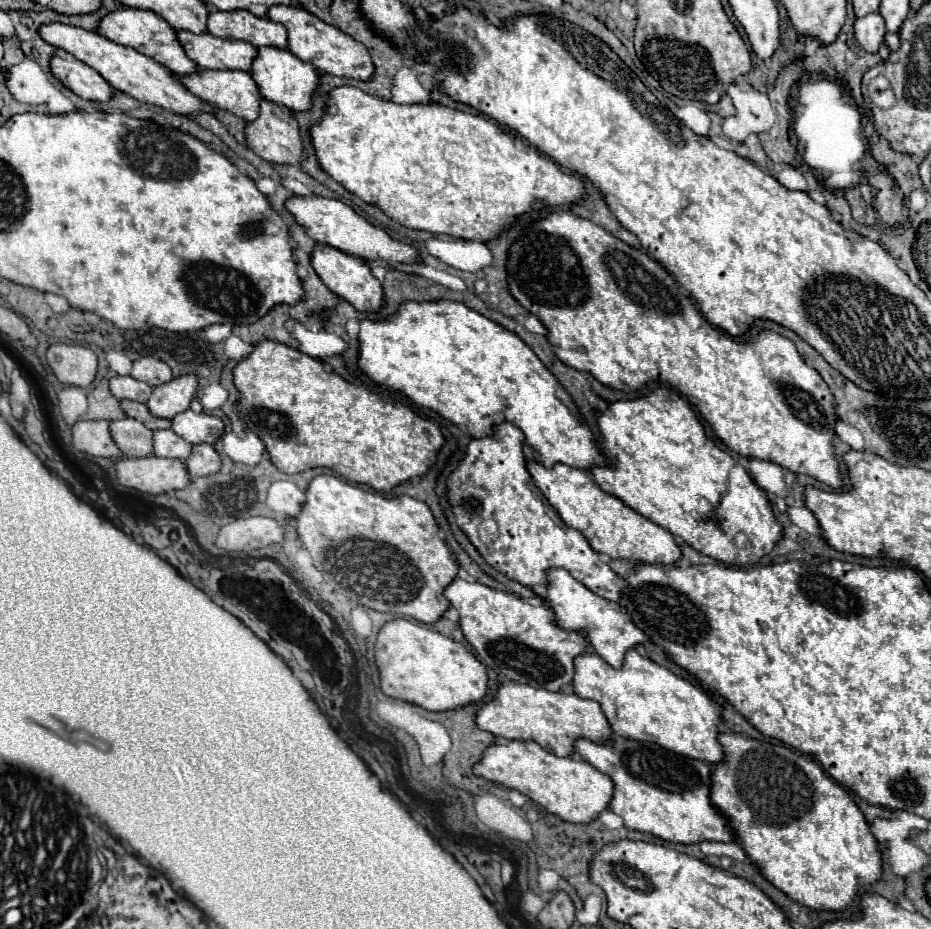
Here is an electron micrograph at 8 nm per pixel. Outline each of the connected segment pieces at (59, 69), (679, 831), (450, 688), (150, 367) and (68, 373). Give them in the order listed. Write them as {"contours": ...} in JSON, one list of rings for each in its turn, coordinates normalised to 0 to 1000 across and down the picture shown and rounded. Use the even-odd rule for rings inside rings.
{"contours":[[[[61,58],[55,62],[55,78],[83,103],[100,110],[117,110],[124,101],[124,95],[108,84],[91,67],[83,65],[76,58]]],[[[624,794],[618,799],[618,807],[658,840],[661,853],[654,872],[669,878],[676,893],[699,896],[712,904],[731,909],[751,909],[755,904],[792,906],[783,881],[764,863],[764,825],[759,820],[676,794],[661,794],[658,801],[639,801]]],[[[435,665],[420,667],[409,676],[409,680],[405,685],[405,693],[403,693],[403,710],[405,710],[407,723],[409,723],[409,743],[416,749],[439,756],[439,758],[448,758],[463,766],[493,764],[502,758],[517,756],[525,745],[523,719],[508,702],[504,702],[495,691],[489,691],[487,687],[476,685],[467,678],[461,678],[452,672],[439,670]]],[[[154,383],[154,385],[145,388],[141,405],[145,409],[154,409],[154,411],[158,411],[162,416],[173,416],[173,413],[186,409],[184,396],[177,390],[164,385],[164,383]]],[[[57,370],[50,377],[50,392],[70,416],[93,418],[104,403],[104,383],[98,375],[85,370]]]]}

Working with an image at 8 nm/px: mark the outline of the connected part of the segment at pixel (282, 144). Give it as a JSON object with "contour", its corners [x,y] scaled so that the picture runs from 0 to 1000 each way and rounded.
{"contour":[[[280,108],[278,127],[265,133],[263,146],[265,146],[267,159],[272,159],[272,164],[276,168],[280,168],[282,172],[287,172],[291,177],[315,177],[315,179],[319,179],[321,174],[328,172],[325,149],[323,149],[323,142],[321,142],[321,133],[313,125],[313,121],[304,114],[300,114],[300,112],[293,112],[289,108]]]}

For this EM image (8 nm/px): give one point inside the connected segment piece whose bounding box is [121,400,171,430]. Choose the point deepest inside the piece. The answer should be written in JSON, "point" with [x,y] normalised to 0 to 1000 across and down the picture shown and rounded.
{"point":[146,441]}

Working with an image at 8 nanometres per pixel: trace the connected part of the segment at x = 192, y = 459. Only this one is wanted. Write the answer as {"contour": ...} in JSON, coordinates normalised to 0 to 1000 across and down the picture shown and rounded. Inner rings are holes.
{"contour":[[[214,478],[207,480],[207,487],[201,495],[201,506],[205,515],[214,512],[227,512],[237,506],[237,491],[227,478]]]}

